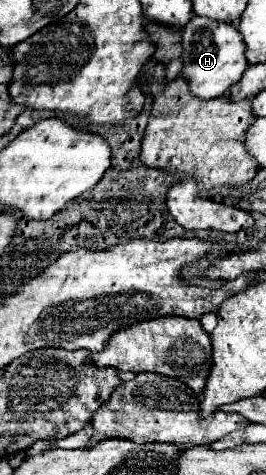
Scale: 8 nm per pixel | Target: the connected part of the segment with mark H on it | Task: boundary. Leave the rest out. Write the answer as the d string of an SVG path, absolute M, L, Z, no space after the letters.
M193 17L181 31L181 45L183 45L183 69L181 77L187 79L189 91L199 101L217 99L227 93L227 89L237 83L247 69L245 47L241 41L239 31L231 23L211 21L205 17Z

